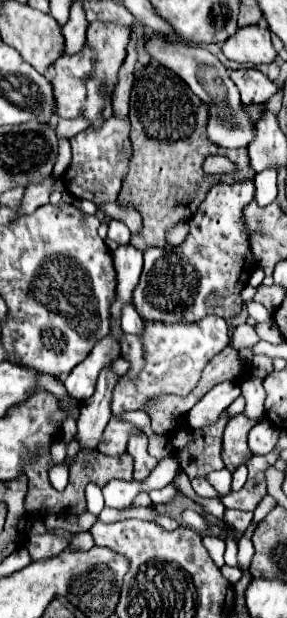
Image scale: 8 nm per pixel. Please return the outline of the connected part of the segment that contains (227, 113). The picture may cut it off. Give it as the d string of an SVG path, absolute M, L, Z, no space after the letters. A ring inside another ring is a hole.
M148 37L144 43L146 53L158 61L160 65L168 67L170 71L174 71L178 77L182 77L188 87L206 103L210 105L210 121L208 121L208 137L212 143L222 145L226 149L238 149L238 147L248 147L248 143L252 141L252 137L256 135L256 129L250 125L248 115L242 109L242 101L238 95L236 85L232 83L232 79L228 77L226 67L206 49L202 47L194 47L194 45L186 45L186 43L170 43L164 37Z

